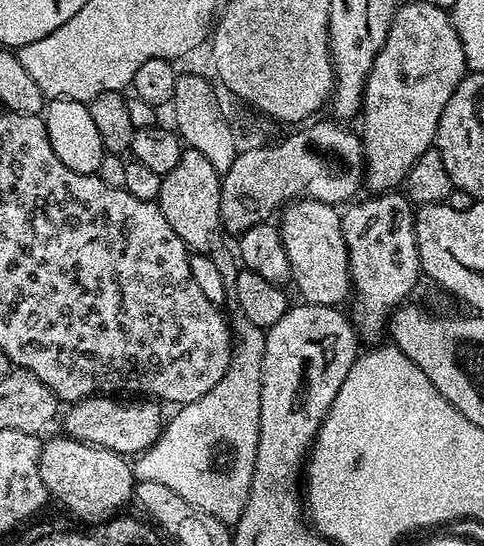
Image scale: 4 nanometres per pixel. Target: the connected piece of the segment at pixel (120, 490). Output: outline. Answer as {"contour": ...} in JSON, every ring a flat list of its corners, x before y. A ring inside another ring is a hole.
{"contour":[[69,436,62,438,46,438,42,443,40,452,40,480,44,480,44,488,54,490,57,498,62,498,65,506,70,506,71,512,86,514,86,518,115,517,118,510,126,501,134,498,136,479,131,463,123,455,105,450,102,446,90,446,87,442,81,442]]}

